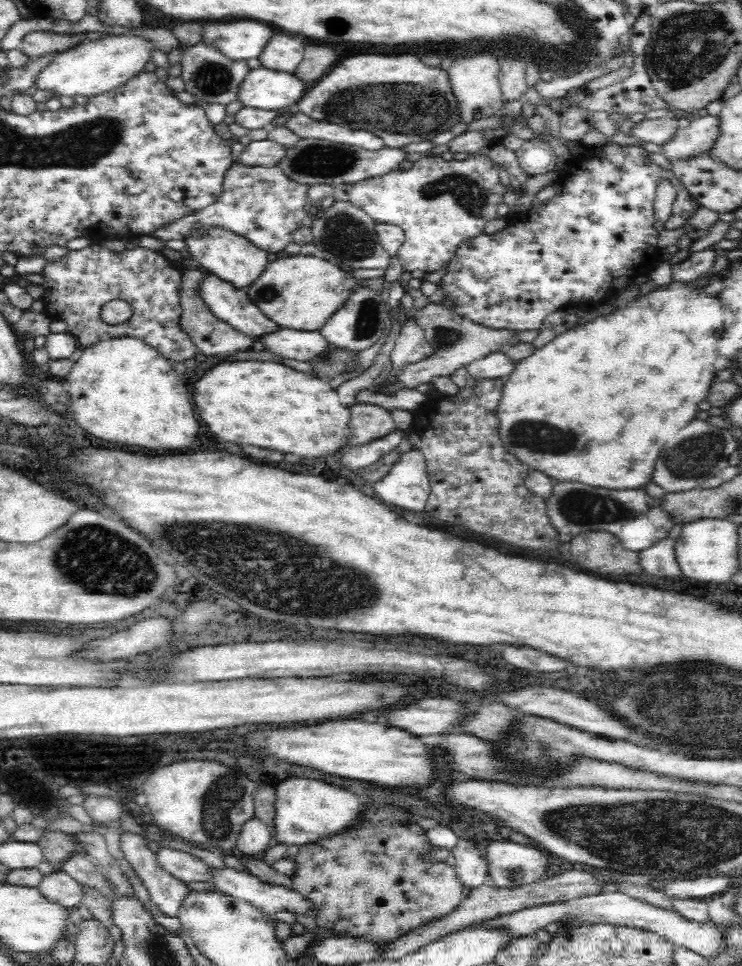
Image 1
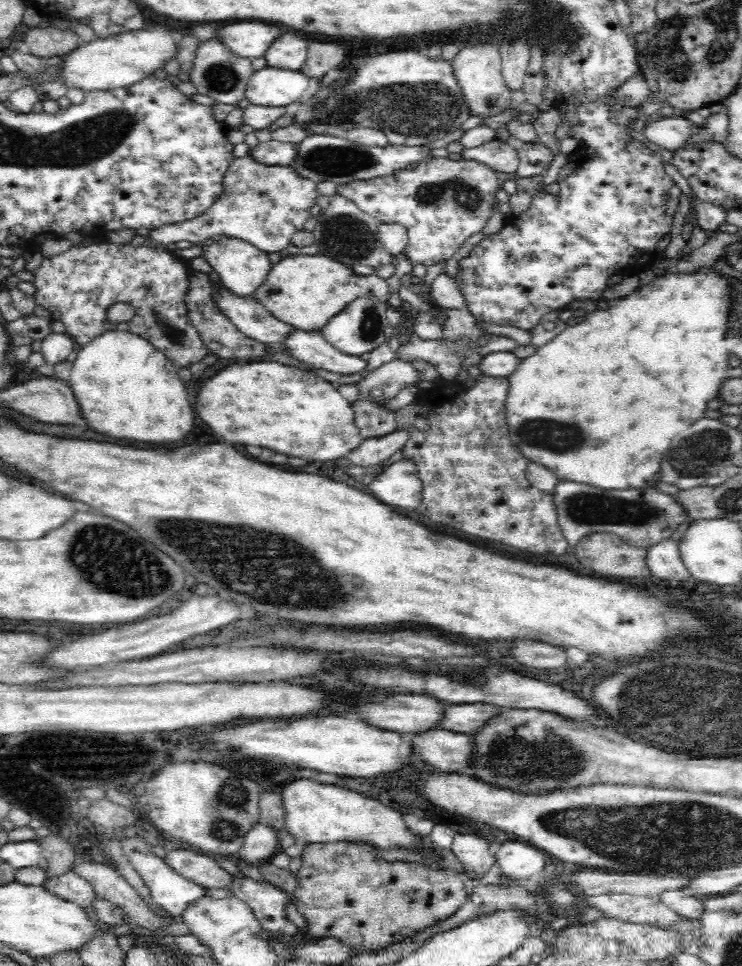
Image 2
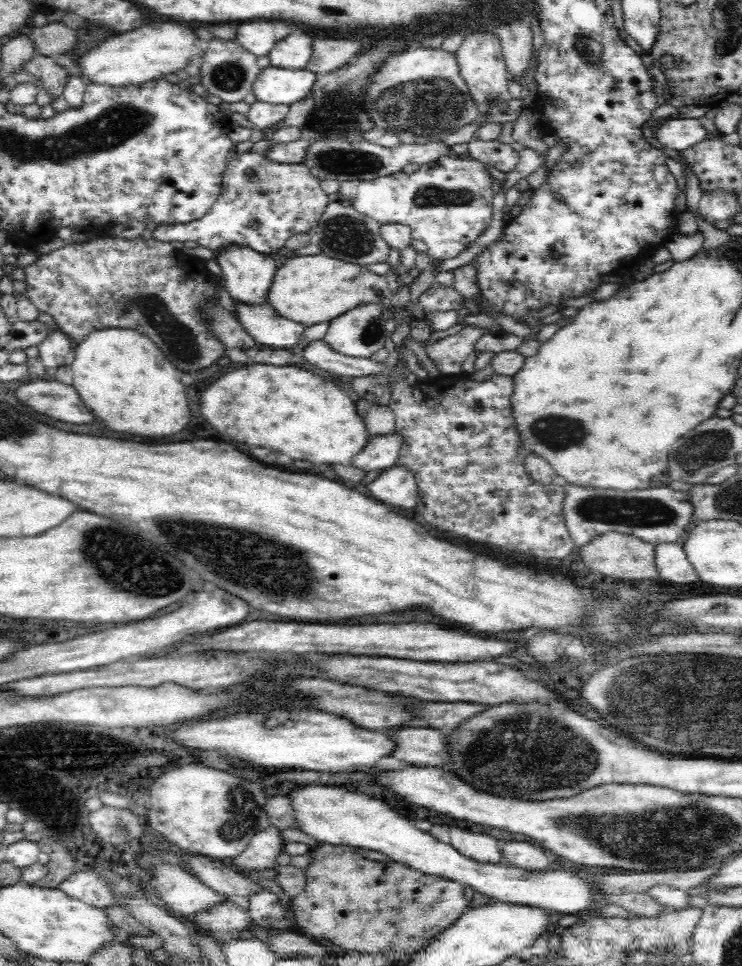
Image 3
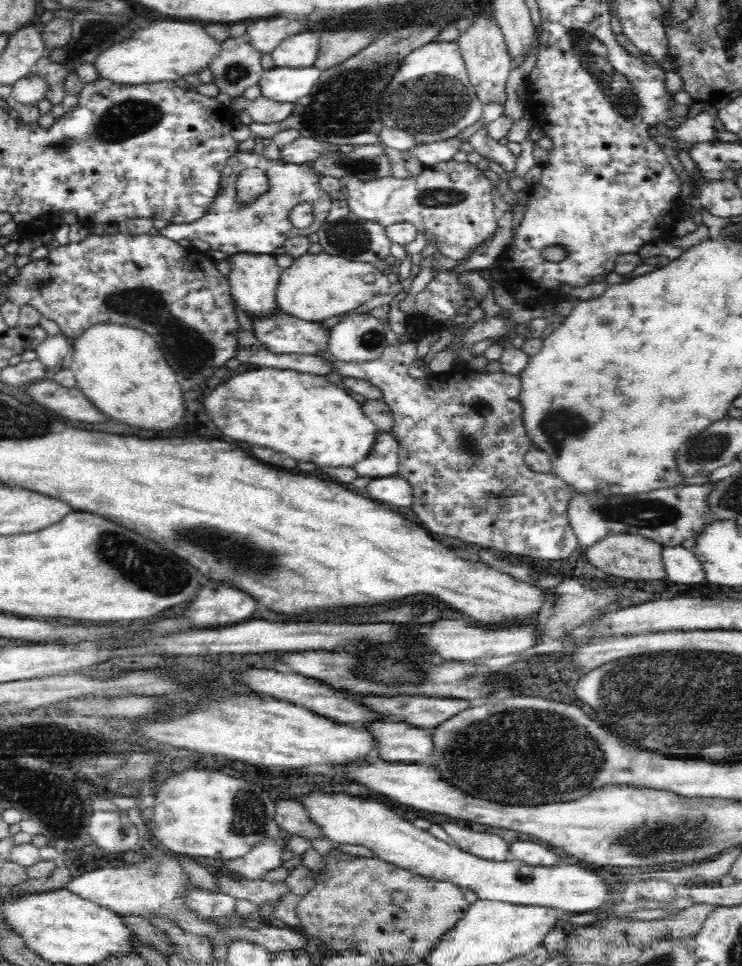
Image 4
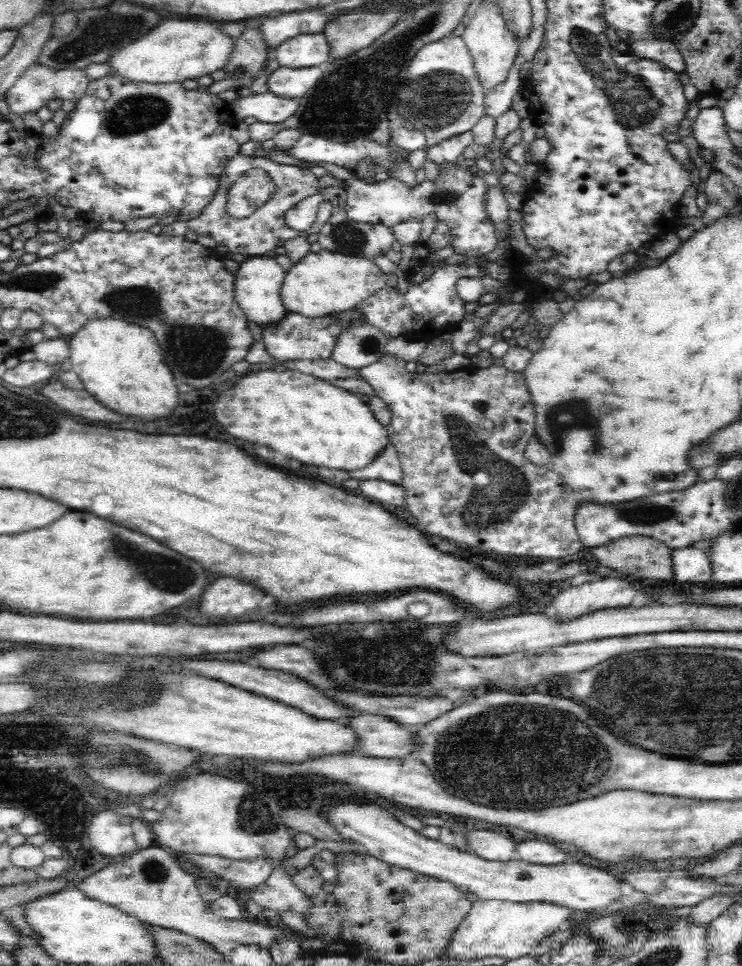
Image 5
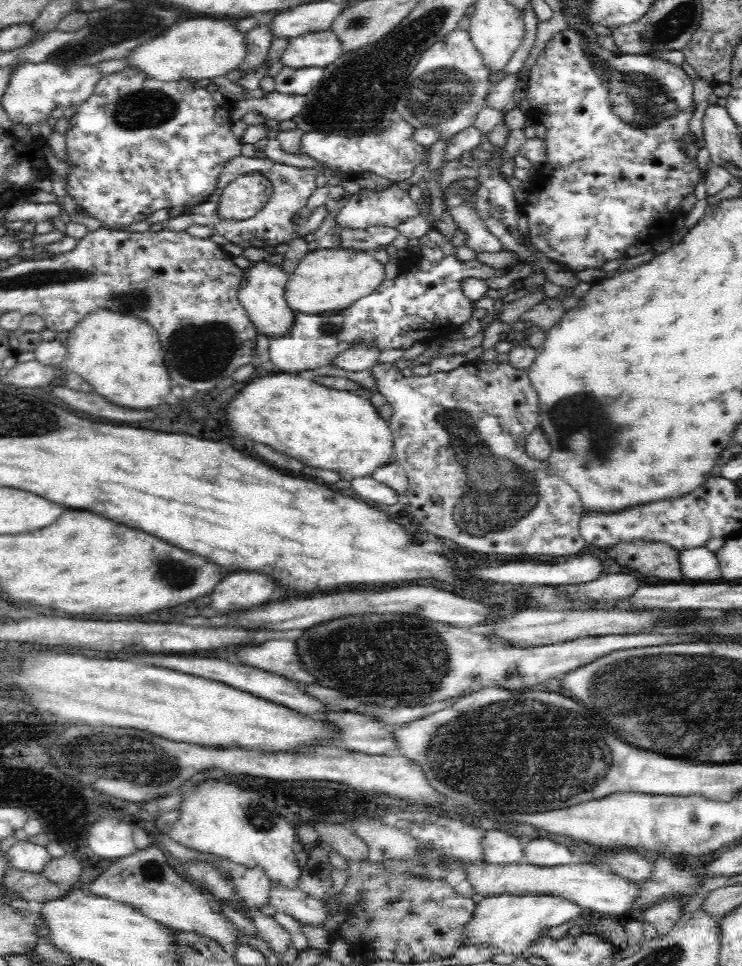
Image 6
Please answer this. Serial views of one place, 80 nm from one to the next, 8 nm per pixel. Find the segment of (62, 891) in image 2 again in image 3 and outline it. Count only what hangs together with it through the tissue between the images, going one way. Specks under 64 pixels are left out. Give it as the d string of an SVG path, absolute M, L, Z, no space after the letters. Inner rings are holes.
M74 871L56 888L94 908L103 909L110 904L118 905L112 889L104 883L104 879L100 879L98 875L90 871Z

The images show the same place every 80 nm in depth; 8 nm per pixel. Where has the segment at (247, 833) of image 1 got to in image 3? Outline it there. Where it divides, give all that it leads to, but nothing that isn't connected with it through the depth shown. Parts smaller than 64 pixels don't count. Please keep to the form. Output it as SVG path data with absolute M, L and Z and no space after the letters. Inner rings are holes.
M272 826L266 827L248 840L247 847L233 858L232 866L238 871L268 870L273 868L278 854L283 852L283 849L284 842L279 830Z

